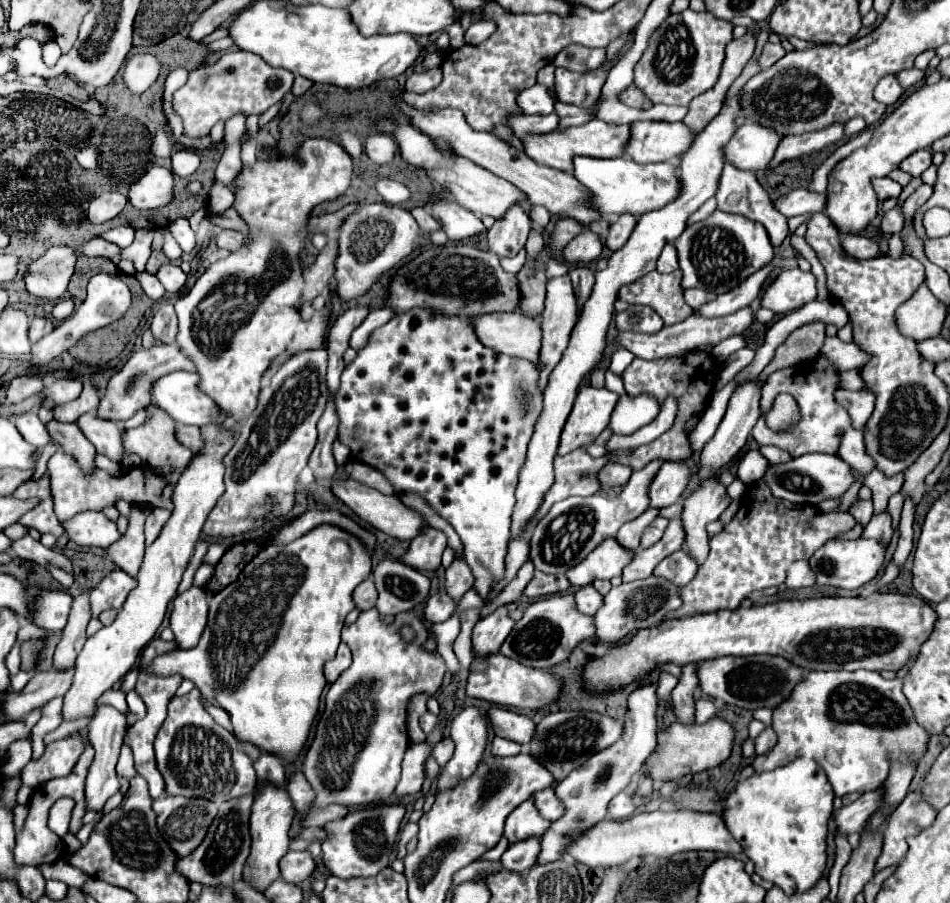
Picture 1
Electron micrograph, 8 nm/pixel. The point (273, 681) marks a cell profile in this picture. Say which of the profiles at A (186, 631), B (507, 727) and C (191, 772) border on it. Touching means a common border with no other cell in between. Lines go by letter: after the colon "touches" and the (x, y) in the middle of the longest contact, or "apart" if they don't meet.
A: touches (202, 630)
B: apart
C: touches (200, 694)

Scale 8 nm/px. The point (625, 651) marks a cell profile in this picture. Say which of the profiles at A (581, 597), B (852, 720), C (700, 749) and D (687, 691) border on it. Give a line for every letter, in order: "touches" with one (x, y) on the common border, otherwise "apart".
A: apart
B: touches (845, 670)
C: apart
D: touches (691, 663)

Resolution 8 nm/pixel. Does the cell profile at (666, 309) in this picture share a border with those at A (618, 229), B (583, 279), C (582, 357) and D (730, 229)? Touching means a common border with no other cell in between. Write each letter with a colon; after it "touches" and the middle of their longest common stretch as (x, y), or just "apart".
A: apart
B: apart
C: touches (633, 281)
D: touches (682, 278)

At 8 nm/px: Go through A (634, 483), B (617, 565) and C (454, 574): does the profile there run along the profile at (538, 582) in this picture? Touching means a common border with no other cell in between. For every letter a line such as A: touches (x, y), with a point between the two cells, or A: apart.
A: touches (549, 573)
B: touches (568, 580)
C: apart

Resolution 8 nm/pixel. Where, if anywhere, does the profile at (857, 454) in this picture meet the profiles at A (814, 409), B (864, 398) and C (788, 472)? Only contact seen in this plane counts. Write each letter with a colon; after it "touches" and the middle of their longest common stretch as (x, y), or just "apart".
A: touches (840, 439)
B: touches (857, 429)
C: touches (845, 461)

